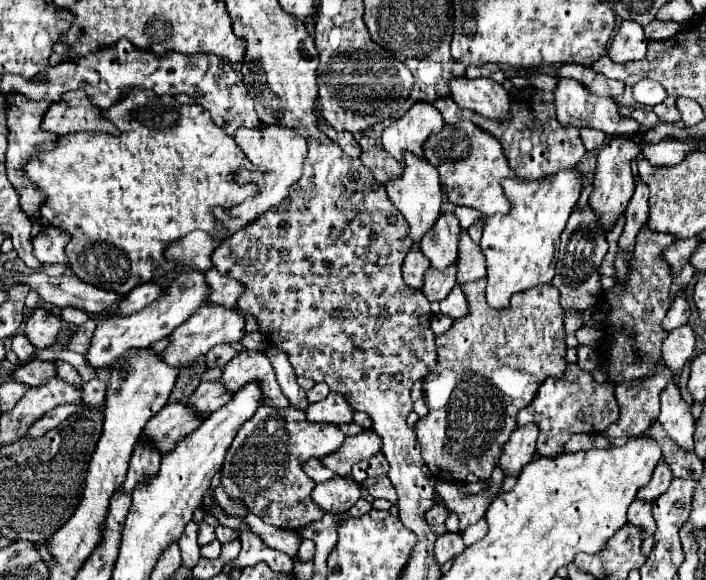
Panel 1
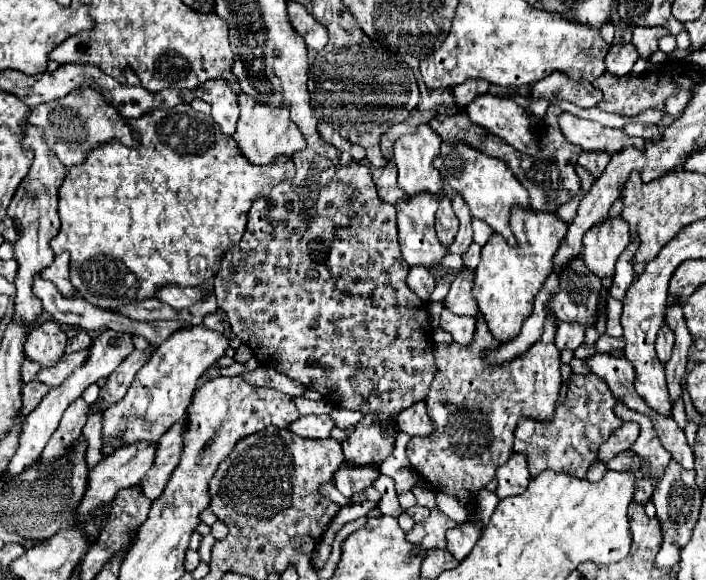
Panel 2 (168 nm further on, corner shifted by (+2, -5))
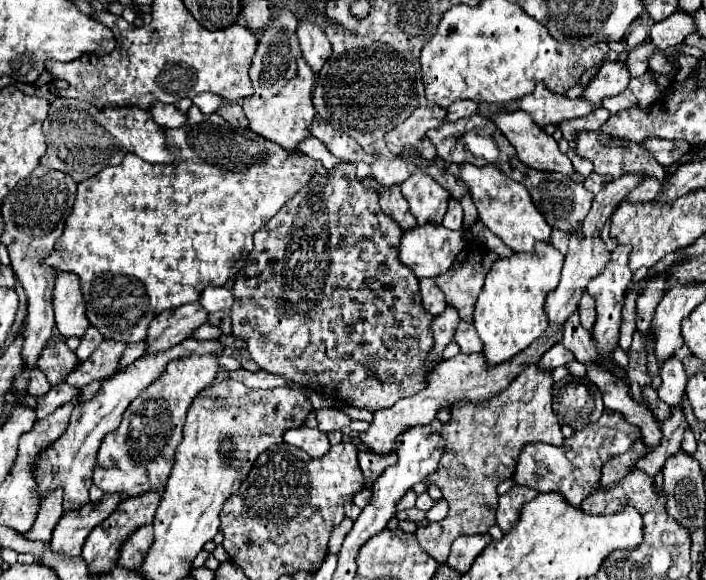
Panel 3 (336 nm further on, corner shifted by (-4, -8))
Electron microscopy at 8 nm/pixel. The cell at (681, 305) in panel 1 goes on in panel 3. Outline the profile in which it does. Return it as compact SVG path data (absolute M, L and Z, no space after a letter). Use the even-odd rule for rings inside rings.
M669 358L661 366L659 374L661 374L661 386L657 388L659 398L671 408L679 406L683 400L683 394L685 394L685 384L687 384L687 374L683 370L681 360Z

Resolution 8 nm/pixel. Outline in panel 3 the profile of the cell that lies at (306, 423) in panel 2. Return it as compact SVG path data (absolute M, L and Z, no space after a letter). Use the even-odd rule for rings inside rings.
M299 426L293 430L287 430L283 434L283 440L291 446L301 448L303 452L307 452L311 458L321 458L327 454L327 450L331 448L327 434L321 432L319 428L307 428L307 426Z

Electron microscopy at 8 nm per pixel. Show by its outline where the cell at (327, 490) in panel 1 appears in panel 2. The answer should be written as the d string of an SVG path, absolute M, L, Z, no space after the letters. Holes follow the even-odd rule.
M343 463L337 469L337 475L333 475L333 483L347 499L351 499L353 493L367 489L373 483L373 479L377 479L377 475L379 475L377 465L363 465L361 467L361 465Z

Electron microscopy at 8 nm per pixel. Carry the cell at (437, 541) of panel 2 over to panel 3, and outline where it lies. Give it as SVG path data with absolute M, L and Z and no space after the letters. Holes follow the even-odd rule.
M529 366L509 384L507 390L491 400L483 400L479 404L457 402L457 406L451 408L451 422L443 424L441 430L445 452L439 468L427 478L443 492L443 498L449 502L449 514L441 522L431 522L415 532L421 548L431 558L445 564L449 548L457 536L487 534L487 530L495 526L499 498L497 486L503 480L513 478L517 458L527 444L563 444L561 426L551 408L551 392L551 372L541 372L537 366Z

